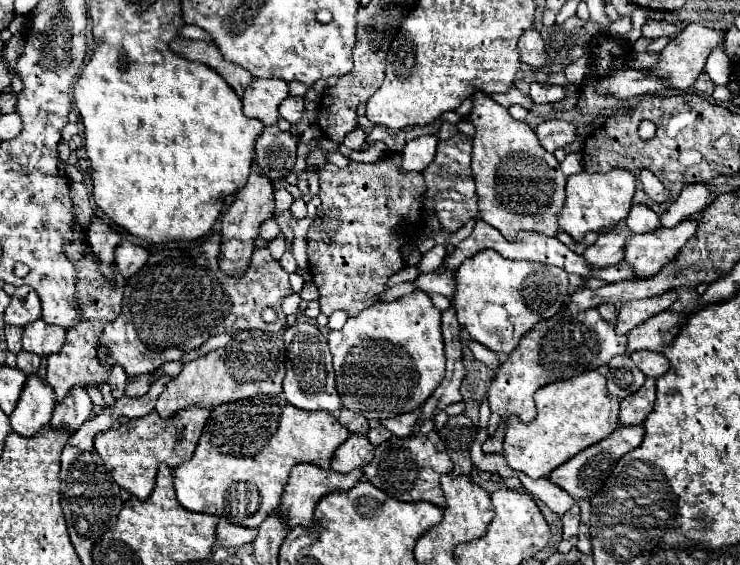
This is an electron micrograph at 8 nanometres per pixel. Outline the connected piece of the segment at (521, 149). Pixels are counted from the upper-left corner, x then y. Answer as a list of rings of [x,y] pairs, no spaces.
[[[474,91],[472,103],[470,121],[476,127],[472,175],[482,221],[496,227],[506,239],[514,239],[518,231],[538,231],[554,237],[558,233],[558,211],[562,211],[566,199],[566,175],[560,171],[560,163],[540,145],[528,123],[516,121],[488,93]]]

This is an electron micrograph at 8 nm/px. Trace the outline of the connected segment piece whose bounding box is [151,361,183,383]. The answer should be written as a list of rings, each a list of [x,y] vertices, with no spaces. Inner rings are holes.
[[[172,361],[164,363],[160,368],[151,373],[151,382],[157,381],[163,374],[176,376],[182,370],[183,363],[181,361]]]

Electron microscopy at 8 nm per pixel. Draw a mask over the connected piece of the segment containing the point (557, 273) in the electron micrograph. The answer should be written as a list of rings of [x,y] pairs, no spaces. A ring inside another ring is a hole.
[[[490,249],[480,251],[474,257],[466,259],[456,269],[454,283],[456,283],[456,291],[452,297],[452,307],[456,309],[458,323],[470,333],[474,341],[482,343],[484,347],[496,353],[512,353],[520,337],[526,331],[530,331],[538,321],[544,321],[556,315],[568,297],[568,273],[566,271],[558,267],[534,263],[534,261],[512,261]]]

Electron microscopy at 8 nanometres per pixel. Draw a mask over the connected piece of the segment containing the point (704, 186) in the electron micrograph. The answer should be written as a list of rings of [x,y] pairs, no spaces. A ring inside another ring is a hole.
[[[688,183],[682,189],[680,197],[668,207],[668,211],[660,215],[660,227],[670,229],[678,225],[682,219],[688,219],[690,215],[706,209],[712,203],[710,191],[712,187],[708,183]]]

